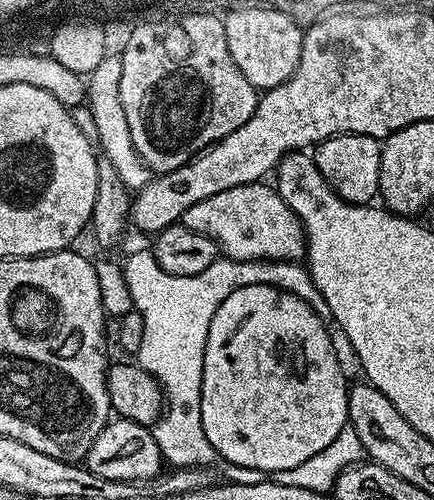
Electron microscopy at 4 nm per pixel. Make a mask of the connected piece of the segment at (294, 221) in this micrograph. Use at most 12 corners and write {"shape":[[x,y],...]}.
{"shape":[[275,186],[190,205],[182,222],[229,259],[303,260],[304,227]]}

